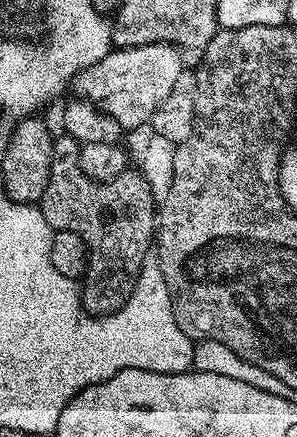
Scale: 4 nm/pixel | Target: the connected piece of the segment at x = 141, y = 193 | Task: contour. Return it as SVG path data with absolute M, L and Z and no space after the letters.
M66 134L56 135L53 139L53 158L49 166L49 182L45 186L45 194L40 198L37 207L55 232L72 232L85 242L87 247L87 271L81 284L83 311L92 316L109 316L134 294L139 286L139 275L143 265L148 263L147 251L152 251L153 241L157 236L157 201L149 190L149 182L145 182L143 173L128 170L117 174L107 184L98 184L91 180L85 170L81 170L79 161L80 141Z

